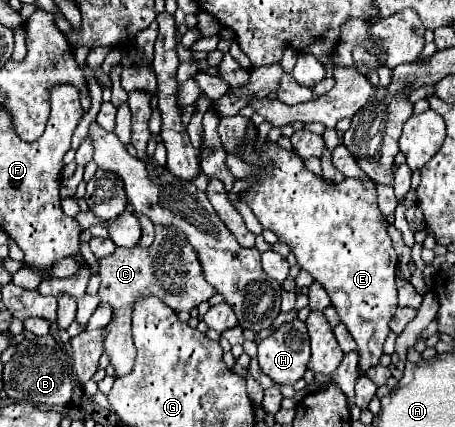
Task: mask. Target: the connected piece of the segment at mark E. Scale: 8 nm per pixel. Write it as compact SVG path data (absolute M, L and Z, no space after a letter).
M249 122L243 144L235 152L235 156L239 156L245 164L257 168L257 184L245 188L241 192L241 198L249 204L261 226L273 230L279 242L291 248L299 266L307 270L327 290L341 322L347 326L353 340L357 342L359 374L365 374L365 370L379 364L379 358L383 354L383 342L389 334L389 320L397 310L397 254L387 234L387 218L377 208L377 184L373 180L359 178L345 178L339 184L325 182L321 176L309 172L295 152L279 148L277 142L265 140L259 152L255 150L255 146L257 128L253 122Z

